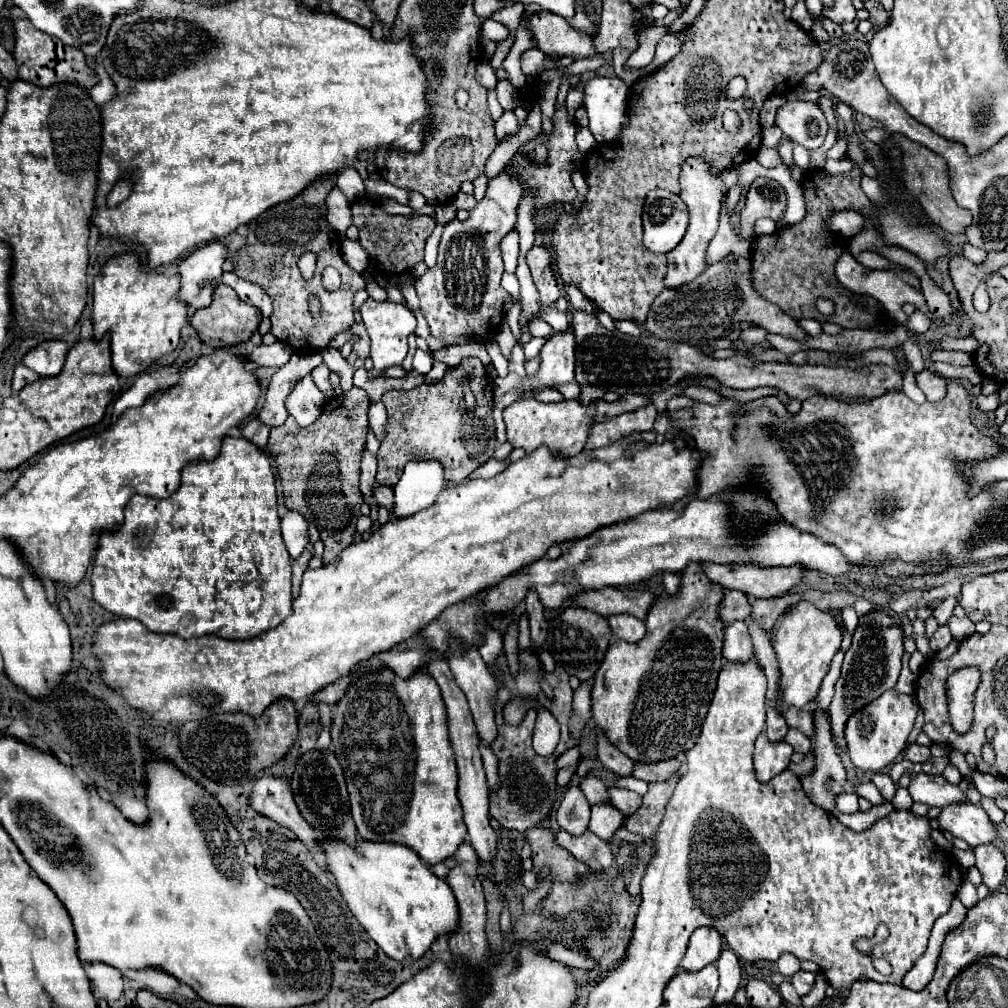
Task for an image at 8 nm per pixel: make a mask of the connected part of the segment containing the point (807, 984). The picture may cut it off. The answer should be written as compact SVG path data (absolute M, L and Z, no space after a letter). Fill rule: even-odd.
M805 970L795 972L795 974L793 974L793 978L791 978L791 984L793 984L793 988L797 990L797 994L799 994L799 996L807 994L807 992L811 990L813 982L815 982L815 974L805 972Z

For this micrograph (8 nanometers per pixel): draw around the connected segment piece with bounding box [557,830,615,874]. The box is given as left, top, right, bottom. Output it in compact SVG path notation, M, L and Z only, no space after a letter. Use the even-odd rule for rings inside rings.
M561 830L557 834L557 842L567 848L579 862L583 862L585 866L589 866L593 872L601 874L607 872L613 864L613 848L607 840L595 836L591 830L587 830L587 834L581 836L573 836L565 830Z

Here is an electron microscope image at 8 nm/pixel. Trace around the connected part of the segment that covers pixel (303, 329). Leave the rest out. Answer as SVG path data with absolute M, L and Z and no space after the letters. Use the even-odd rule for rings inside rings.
M325 176L311 186L307 186L299 196L295 196L289 202L281 202L267 212L263 212L259 218L249 222L249 236L247 244L237 252L233 258L235 262L235 274L247 282L253 282L261 286L273 300L273 314L271 318L271 334L279 340L289 344L295 352L305 350L323 350L333 340L333 336L351 330L355 324L353 318L353 296L357 290L365 288L365 282L361 274L357 274L349 264L341 258L341 244L339 234L327 224L325 220L325 196L331 192L331 176ZM303 252L317 254L317 272L311 282L305 282L299 274L297 260ZM325 266L335 266L341 274L341 288L335 292L327 292L327 300L323 298L323 304L327 304L327 312L321 312L317 320L311 318L307 310L307 298L311 292L323 292L321 290L321 272Z

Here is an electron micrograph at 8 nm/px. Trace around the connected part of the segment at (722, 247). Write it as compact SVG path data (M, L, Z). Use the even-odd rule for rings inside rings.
M723 210L721 212L721 220L719 220L719 230L717 230L715 238L709 242L705 260L707 260L707 264L715 264L717 260L723 260L727 254L747 256L749 258L751 248L753 248L753 238L737 240L737 232L731 228L729 216Z

